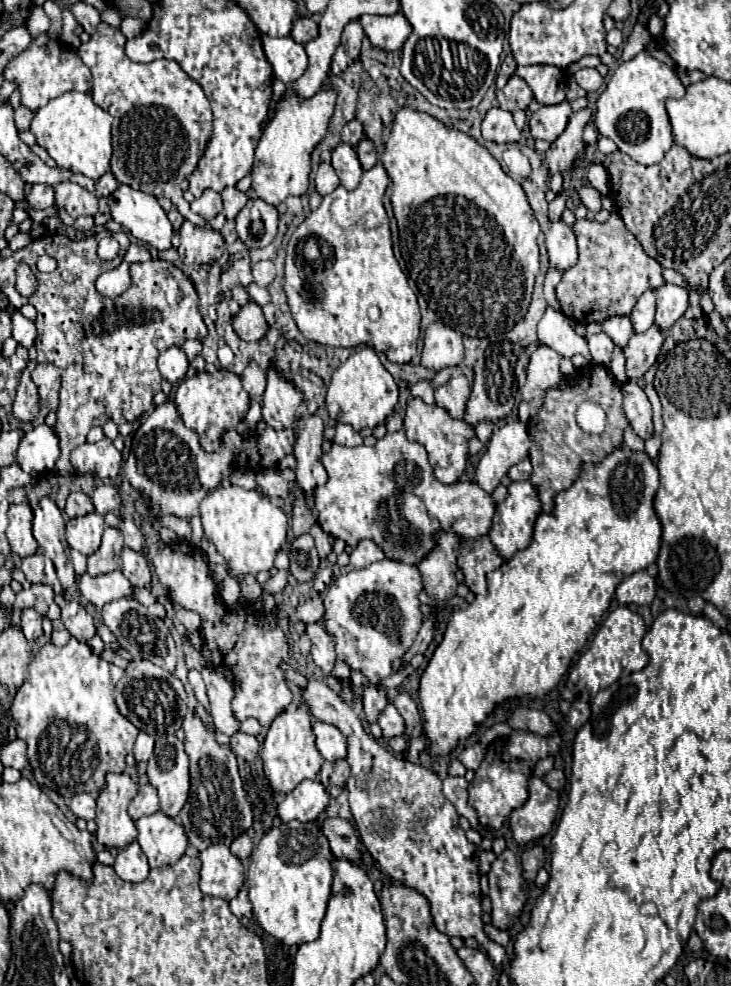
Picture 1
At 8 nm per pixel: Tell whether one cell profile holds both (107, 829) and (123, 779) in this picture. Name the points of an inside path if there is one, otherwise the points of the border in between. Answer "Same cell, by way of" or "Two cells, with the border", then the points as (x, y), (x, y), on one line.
Same cell, by way of (120, 800)

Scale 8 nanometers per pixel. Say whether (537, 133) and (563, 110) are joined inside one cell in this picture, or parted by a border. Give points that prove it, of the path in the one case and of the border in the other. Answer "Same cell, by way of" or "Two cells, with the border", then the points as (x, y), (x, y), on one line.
Same cell, by way of (544, 136)

